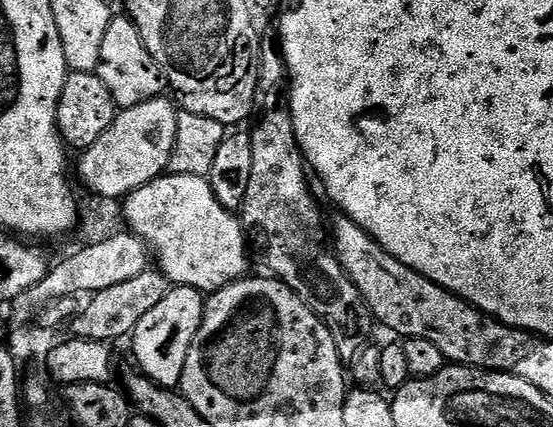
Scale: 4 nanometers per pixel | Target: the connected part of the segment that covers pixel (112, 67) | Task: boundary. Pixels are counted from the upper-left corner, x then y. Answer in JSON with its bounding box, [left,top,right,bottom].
[97,17,165,108]

